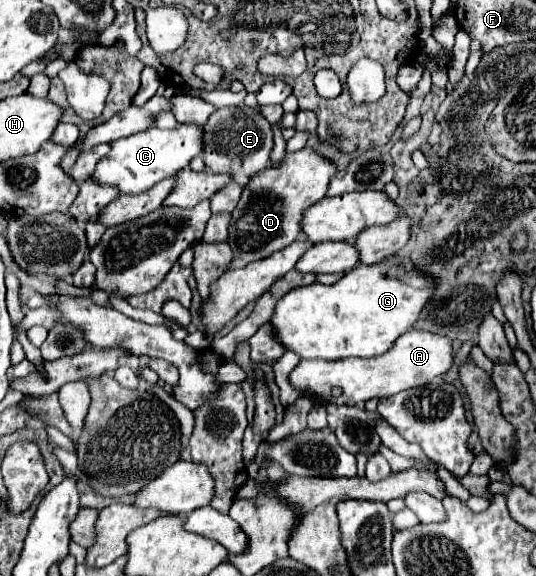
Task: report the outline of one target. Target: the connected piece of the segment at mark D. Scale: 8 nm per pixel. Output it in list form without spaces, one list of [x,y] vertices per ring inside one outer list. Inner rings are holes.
[[[302,148],[294,154],[286,152],[278,166],[268,166],[250,176],[250,182],[244,186],[242,198],[236,204],[228,226],[228,244],[234,252],[230,268],[242,268],[248,262],[262,260],[298,240],[302,232],[302,214],[306,208],[324,198],[328,182],[334,174],[336,164],[332,160],[320,156],[312,148]]]

